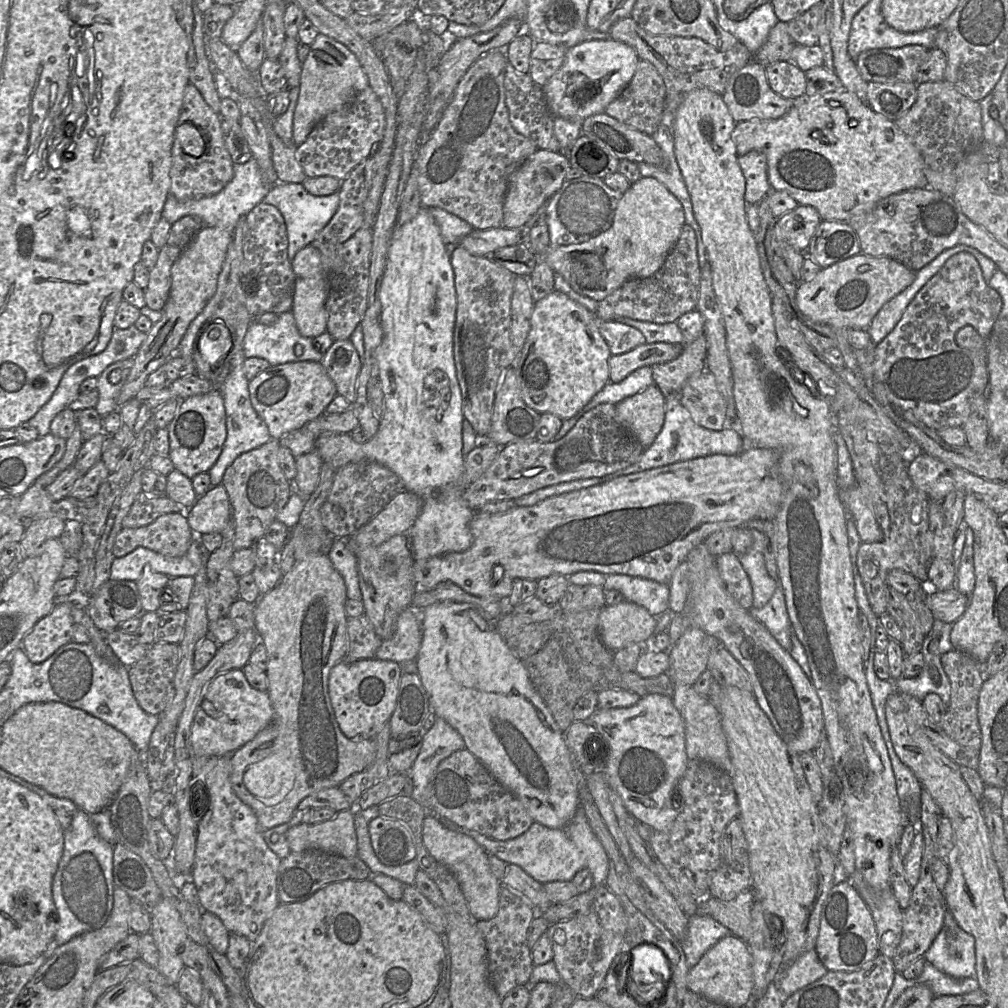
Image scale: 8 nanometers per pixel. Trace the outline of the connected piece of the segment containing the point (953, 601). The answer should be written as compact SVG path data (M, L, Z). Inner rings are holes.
M956 587L945 591L929 589L925 602L935 620L954 624L967 609L970 596L961 593Z

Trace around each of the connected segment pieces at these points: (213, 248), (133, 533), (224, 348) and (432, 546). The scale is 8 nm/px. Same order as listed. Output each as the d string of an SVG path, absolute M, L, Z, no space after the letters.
M203 227L173 264L171 269L172 284L169 298L162 310L162 318L153 324L146 340L133 357L133 366L117 396L119 407L134 398L139 390L145 387L149 374L174 357L189 325L216 293L218 276L232 240L233 233L216 227Z
M183 509L181 512L166 513L149 525L123 528L114 542L114 556L123 557L138 547L145 547L169 557L183 556L195 536L186 512Z
M212 323L199 340L202 358L212 367L220 368L233 347L232 337L225 325Z
M421 207L410 221L395 226L387 253L379 292L383 339L376 351L378 379L384 394L384 413L378 431L364 443L355 442L349 433L323 433L316 439L316 450L323 462L334 469L363 459L376 461L393 471L403 482L405 490L423 499L421 511L407 533L414 560L463 552L473 543L469 525L474 511L465 503L463 493L439 494L441 488L456 481L463 472L464 416L453 356L457 308L454 273L446 245L429 208L432 207Z

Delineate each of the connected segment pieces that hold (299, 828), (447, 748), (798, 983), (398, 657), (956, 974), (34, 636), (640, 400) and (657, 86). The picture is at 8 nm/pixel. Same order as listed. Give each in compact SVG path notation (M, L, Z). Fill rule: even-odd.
M350 810L336 813L333 819L315 824L297 824L286 832L293 853L321 850L345 858L357 856L354 814Z
M437 717L422 737L420 751L407 776L413 783L411 798L431 813L431 780L439 763L454 752L465 749L465 742L457 730Z
M809 950L788 966L783 966L777 978L777 986L784 997L789 997L801 988L821 979L827 971L816 951Z
M411 605L398 616L395 631L384 639L375 653L375 659L403 664L416 659L421 645L421 626Z
M948 911L943 929L923 957L954 978L976 978L975 938L965 932Z
M59 601L47 616L40 619L25 635L21 647L31 662L42 663L73 637L73 602Z
M652 385L615 405L617 422L646 449L660 433L665 419L665 397Z
M639 59L637 69L630 82L606 107L604 112L608 116L651 136L661 123L664 100L665 85L661 76L651 63Z

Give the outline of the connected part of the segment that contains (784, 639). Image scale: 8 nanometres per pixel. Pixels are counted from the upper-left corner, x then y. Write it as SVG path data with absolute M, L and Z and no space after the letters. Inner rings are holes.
M780 583L765 606L762 608L753 607L750 612L768 629L782 647L787 650L791 648L792 627L787 613L784 591Z

